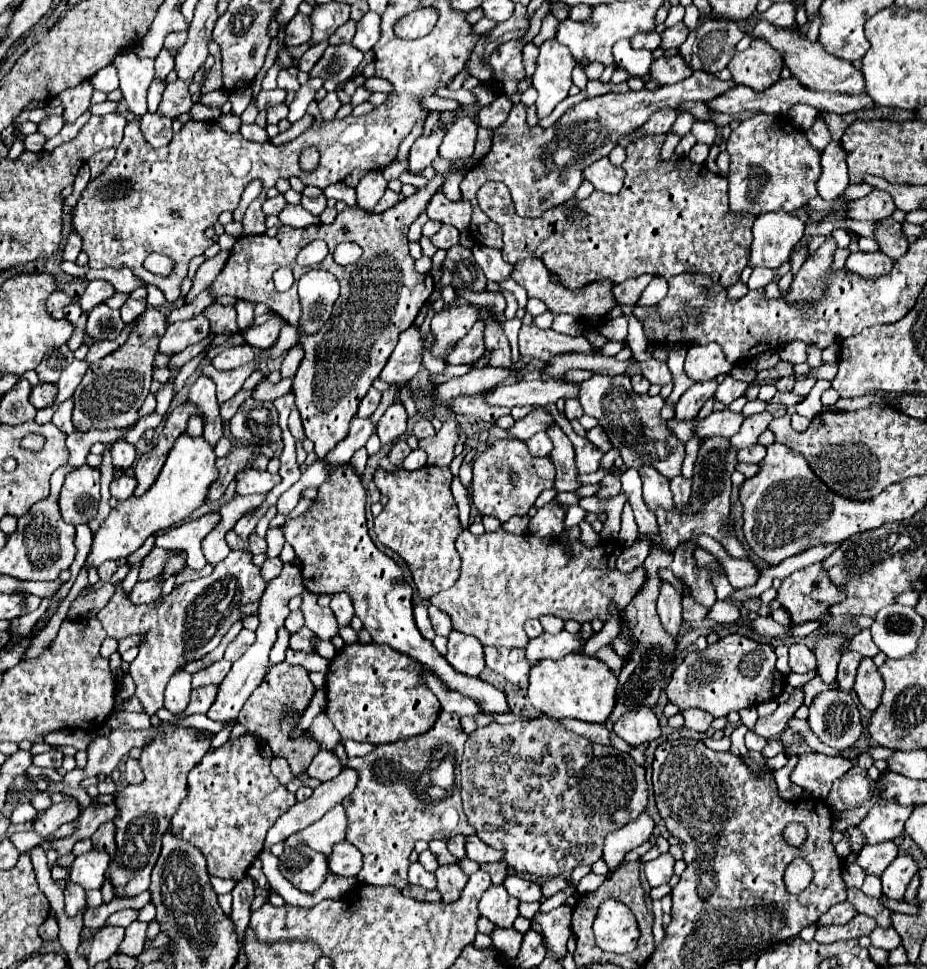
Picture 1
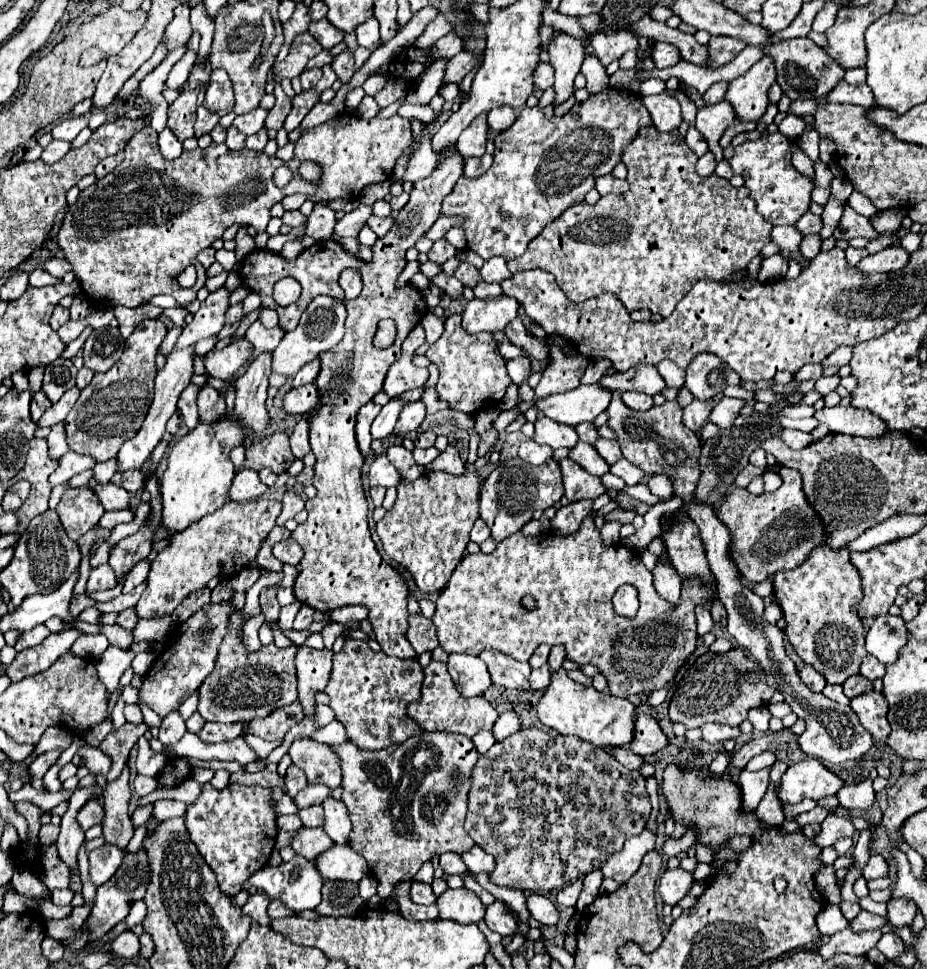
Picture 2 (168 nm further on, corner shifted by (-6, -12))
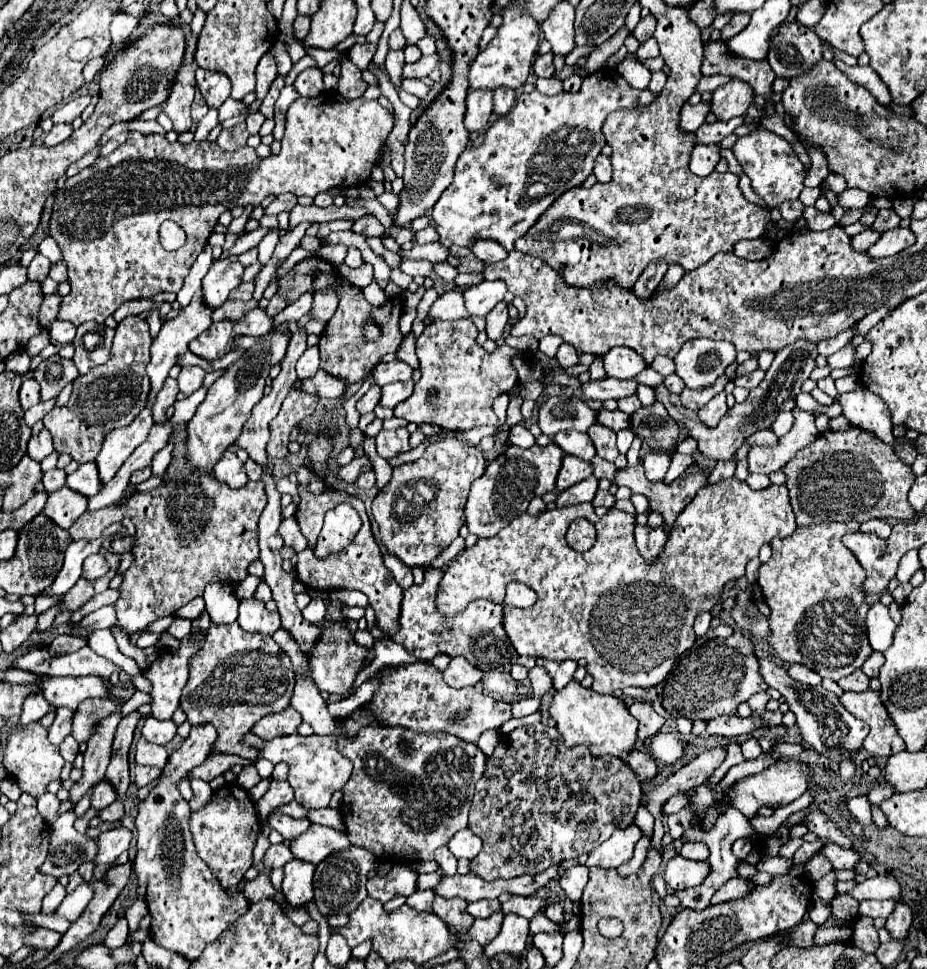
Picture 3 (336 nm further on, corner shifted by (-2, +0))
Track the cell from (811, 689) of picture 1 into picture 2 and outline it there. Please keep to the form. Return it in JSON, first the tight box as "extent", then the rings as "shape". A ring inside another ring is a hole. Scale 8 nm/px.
{"extent":[822,684,850,705],"shape":[[[827,684],[822,692],[829,699],[838,702],[842,705],[849,705],[850,699],[847,698],[843,692],[843,687],[841,685],[830,685]]]}

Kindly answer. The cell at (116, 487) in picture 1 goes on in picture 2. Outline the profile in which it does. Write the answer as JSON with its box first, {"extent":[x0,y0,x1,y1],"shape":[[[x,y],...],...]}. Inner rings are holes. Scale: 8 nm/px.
{"extent":[87,478,129,510],"shape":[[[95,478],[89,480],[87,484],[99,498],[99,502],[105,506],[105,510],[123,510],[129,508],[129,492],[115,486],[113,482],[107,484],[99,484]]]}

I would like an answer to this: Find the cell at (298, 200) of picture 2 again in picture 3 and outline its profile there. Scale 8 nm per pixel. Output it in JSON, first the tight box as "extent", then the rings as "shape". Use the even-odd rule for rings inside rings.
{"extent":[265,194,297,214],"shape":[[[279,194],[267,208],[265,208],[265,214],[279,214],[283,210],[291,210],[293,206],[297,204],[297,196],[295,194]]]}

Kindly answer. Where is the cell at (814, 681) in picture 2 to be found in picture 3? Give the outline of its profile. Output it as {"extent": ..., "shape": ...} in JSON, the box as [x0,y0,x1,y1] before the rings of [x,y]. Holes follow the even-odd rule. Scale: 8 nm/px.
{"extent":[789,664,823,686],"shape":[[[791,664],[791,666],[789,666],[789,676],[791,676],[793,680],[803,682],[803,684],[809,684],[809,686],[817,686],[817,684],[821,684],[821,680],[823,680],[817,672],[809,670],[809,668],[803,666],[803,664]]]}

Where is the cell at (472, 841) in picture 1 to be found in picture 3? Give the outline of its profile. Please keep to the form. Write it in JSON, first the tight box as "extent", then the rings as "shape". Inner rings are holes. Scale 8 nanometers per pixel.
{"extent":[449,828,483,860],"shape":[[[469,828],[457,832],[451,842],[449,842],[449,850],[457,856],[457,858],[467,858],[473,860],[483,848],[483,842],[479,836],[475,836]]]}

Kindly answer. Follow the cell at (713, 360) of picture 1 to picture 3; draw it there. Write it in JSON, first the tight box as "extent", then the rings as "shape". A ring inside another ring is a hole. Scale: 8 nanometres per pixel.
{"extent":[675,338,735,390],"shape":[[[707,338],[689,340],[675,356],[677,374],[691,390],[711,386],[735,360],[735,354],[735,348],[727,342],[713,342]]]}

